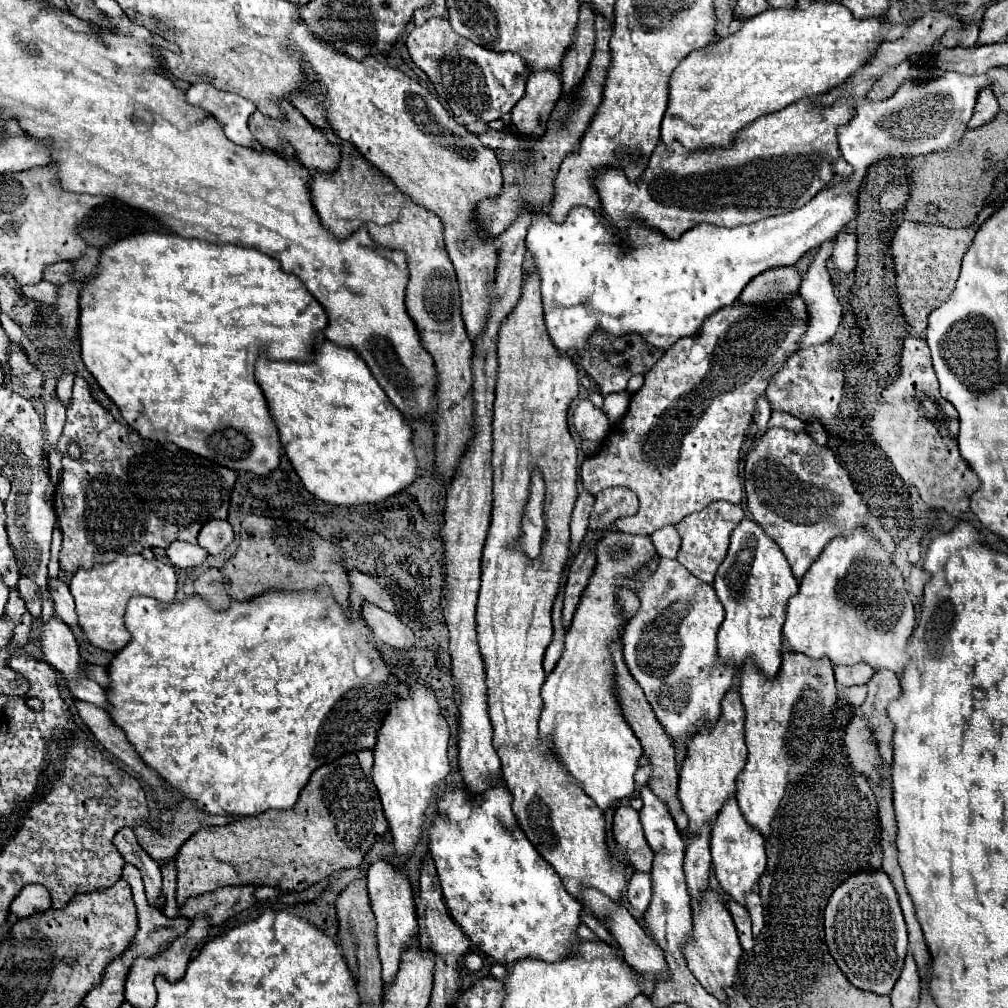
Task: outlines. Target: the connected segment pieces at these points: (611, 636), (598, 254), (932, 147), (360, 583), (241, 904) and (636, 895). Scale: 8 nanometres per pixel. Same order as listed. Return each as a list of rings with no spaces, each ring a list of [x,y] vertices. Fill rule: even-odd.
[[[609,532],[599,540],[595,554],[597,566],[575,610],[573,624],[565,634],[565,652],[541,688],[543,712],[539,720],[539,738],[549,742],[549,748],[553,748],[573,782],[607,812],[613,802],[633,796],[633,776],[639,768],[639,758],[643,756],[643,748],[627,726],[617,696],[613,694],[615,672],[607,646],[619,636],[617,632],[623,622],[621,616],[617,616],[619,612],[613,594],[617,586],[629,586],[637,592],[639,584],[643,584],[657,566],[659,554],[649,536],[623,532]]]
[[[837,184],[821,190],[803,208],[791,210],[787,214],[763,218],[749,226],[735,228],[699,224],[677,240],[671,240],[659,230],[653,230],[641,220],[633,218],[625,228],[625,236],[619,236],[617,246],[617,228],[607,216],[587,206],[575,206],[567,214],[565,222],[555,222],[547,212],[543,212],[539,220],[535,220],[527,230],[525,246],[531,252],[533,268],[541,278],[543,312],[549,338],[561,354],[569,354],[575,362],[581,362],[583,354],[589,350],[591,338],[599,330],[603,330],[605,336],[615,338],[635,332],[643,336],[647,344],[659,350],[671,348],[679,338],[695,336],[701,330],[705,318],[733,304],[751,278],[775,266],[795,264],[807,250],[821,246],[825,240],[833,240],[843,230],[843,226],[855,218],[855,214],[857,198],[849,196],[849,192]]]
[[[943,72],[941,76],[927,80],[927,82],[905,82],[891,98],[885,100],[865,100],[861,104],[855,106],[855,114],[853,118],[843,124],[841,128],[837,128],[837,138],[839,138],[839,148],[841,154],[845,158],[845,162],[849,162],[853,166],[853,174],[851,176],[843,176],[839,178],[841,184],[845,184],[849,188],[851,194],[855,194],[865,178],[865,172],[869,168],[869,164],[881,160],[881,158],[889,158],[889,156],[921,156],[921,154],[929,154],[929,152],[941,152],[941,150],[949,150],[955,148],[963,136],[963,132],[967,130],[967,122],[973,116],[975,110],[975,102],[977,102],[977,92],[981,92],[981,88],[989,86],[989,76],[981,74],[981,76],[965,76],[959,72]]]
[[[349,570],[349,580],[351,580],[351,588],[355,592],[359,592],[367,602],[379,606],[385,612],[393,612],[393,614],[399,612],[399,606],[397,606],[397,600],[393,598],[393,594],[389,594],[373,578],[369,578],[357,570]]]
[[[167,860],[167,862],[161,862],[159,866],[163,874],[163,894],[165,894],[163,914],[169,918],[187,916],[189,920],[193,920],[195,914],[205,912],[209,914],[211,924],[223,924],[227,918],[255,904],[255,886],[247,884],[247,886],[219,888],[215,892],[191,898],[183,906],[177,906],[175,904],[175,874],[177,874],[175,862]]]
[[[635,872],[631,876],[631,880],[629,880],[629,886],[627,886],[627,900],[629,900],[629,904],[635,910],[645,912],[649,908],[651,894],[653,894],[651,876],[645,874],[645,872]]]

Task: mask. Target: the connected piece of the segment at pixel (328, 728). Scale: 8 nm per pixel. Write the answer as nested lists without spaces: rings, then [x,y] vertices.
[[[321,586],[319,590],[305,590],[305,592],[263,592],[261,596],[253,596],[249,600],[231,600],[227,610],[213,610],[207,600],[199,594],[187,596],[181,602],[163,604],[155,598],[141,598],[135,596],[127,604],[125,612],[125,626],[131,632],[131,642],[113,658],[109,666],[111,688],[107,692],[109,702],[113,706],[111,718],[113,722],[125,730],[129,742],[135,746],[139,756],[159,772],[159,776],[171,784],[171,788],[183,792],[187,798],[197,802],[197,808],[209,814],[235,814],[235,816],[253,816],[265,810],[287,810],[297,802],[301,788],[307,784],[313,770],[339,756],[347,756],[359,750],[373,750],[377,742],[377,732],[389,712],[389,706],[399,698],[393,670],[385,664],[379,650],[367,638],[367,624],[361,620],[361,612],[349,604],[349,612],[345,612],[329,588]]]

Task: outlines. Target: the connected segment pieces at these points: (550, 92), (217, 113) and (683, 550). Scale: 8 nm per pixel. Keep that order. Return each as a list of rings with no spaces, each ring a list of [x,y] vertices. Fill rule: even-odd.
[[[537,70],[527,78],[525,96],[511,110],[511,122],[519,134],[543,134],[549,112],[561,98],[563,82],[559,70]]]
[[[193,84],[187,90],[187,102],[213,114],[231,142],[253,148],[255,140],[247,128],[247,120],[257,110],[257,106],[251,100],[237,94],[221,92],[211,84]]]
[[[713,502],[707,508],[689,514],[687,518],[683,518],[675,528],[681,536],[681,548],[679,548],[679,556],[677,560],[697,578],[701,578],[703,582],[713,582],[717,568],[721,566],[723,558],[727,556],[727,548],[729,548],[729,536],[731,532],[739,526],[739,522],[745,518],[745,512],[741,510],[741,506],[729,504],[729,502]]]

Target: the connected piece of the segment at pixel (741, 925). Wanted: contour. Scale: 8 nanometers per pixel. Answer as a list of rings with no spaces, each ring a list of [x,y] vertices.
[[[729,900],[727,902],[727,910],[737,926],[737,932],[739,932],[739,940],[741,940],[741,946],[743,950],[751,950],[753,948],[753,936],[751,936],[751,918],[749,918],[749,912],[737,904],[735,900]]]

